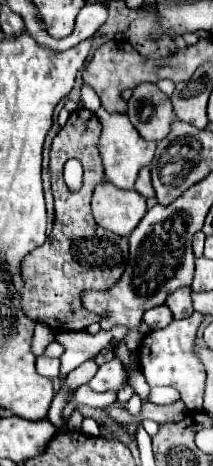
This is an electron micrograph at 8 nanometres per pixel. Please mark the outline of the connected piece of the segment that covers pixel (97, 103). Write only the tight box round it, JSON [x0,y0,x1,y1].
[83,88,101,112]

